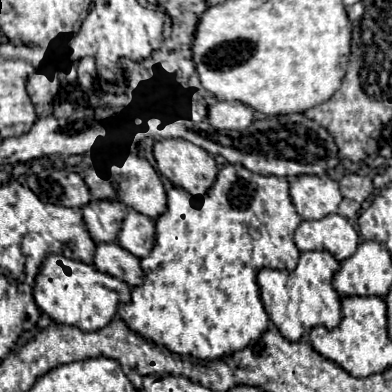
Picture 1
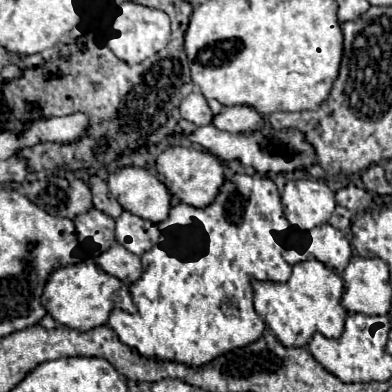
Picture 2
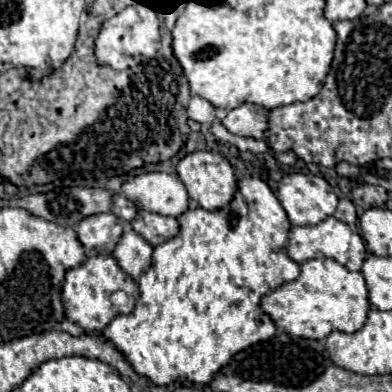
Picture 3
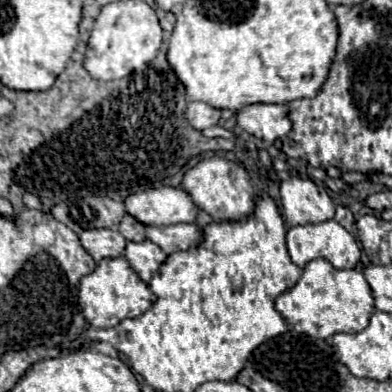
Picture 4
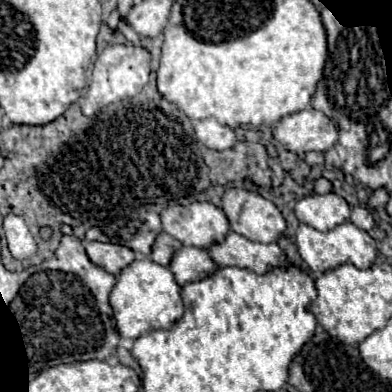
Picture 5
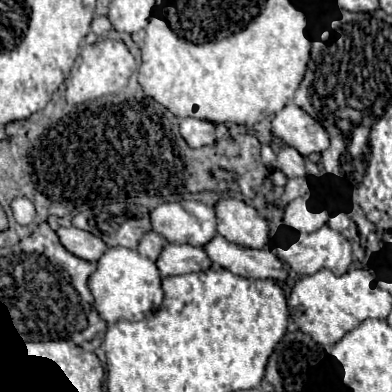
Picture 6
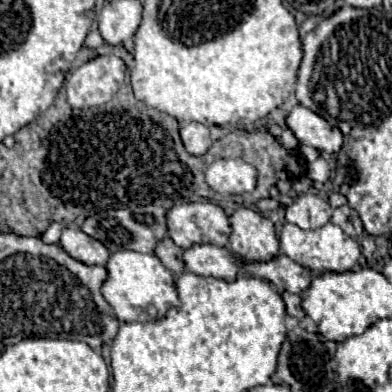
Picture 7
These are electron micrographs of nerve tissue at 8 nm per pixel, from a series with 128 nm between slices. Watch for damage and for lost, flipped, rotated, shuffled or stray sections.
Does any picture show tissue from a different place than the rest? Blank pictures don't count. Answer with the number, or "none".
none

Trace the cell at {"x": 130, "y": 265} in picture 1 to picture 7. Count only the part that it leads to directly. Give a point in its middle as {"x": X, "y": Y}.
{"x": 204, "y": 260}

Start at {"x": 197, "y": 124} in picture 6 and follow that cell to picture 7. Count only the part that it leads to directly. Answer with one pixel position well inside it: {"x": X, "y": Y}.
{"x": 196, "y": 137}

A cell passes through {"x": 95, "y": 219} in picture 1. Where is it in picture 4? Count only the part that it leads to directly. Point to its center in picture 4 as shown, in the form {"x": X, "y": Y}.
{"x": 99, "y": 243}

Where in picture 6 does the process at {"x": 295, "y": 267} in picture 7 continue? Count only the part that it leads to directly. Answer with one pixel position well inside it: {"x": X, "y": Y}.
{"x": 250, "y": 264}

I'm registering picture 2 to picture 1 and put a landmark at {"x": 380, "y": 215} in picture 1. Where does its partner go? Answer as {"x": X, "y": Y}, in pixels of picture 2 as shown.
{"x": 372, "y": 225}

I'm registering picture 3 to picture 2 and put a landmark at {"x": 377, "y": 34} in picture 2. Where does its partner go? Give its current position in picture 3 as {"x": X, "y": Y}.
{"x": 371, "y": 29}

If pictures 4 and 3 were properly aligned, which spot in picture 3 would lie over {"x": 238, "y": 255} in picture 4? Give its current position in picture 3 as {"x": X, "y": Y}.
{"x": 229, "y": 254}

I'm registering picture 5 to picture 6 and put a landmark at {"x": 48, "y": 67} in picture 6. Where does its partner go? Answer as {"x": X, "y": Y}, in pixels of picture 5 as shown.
{"x": 60, "y": 84}

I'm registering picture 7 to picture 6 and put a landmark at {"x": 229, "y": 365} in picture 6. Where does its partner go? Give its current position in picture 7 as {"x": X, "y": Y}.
{"x": 236, "y": 363}

